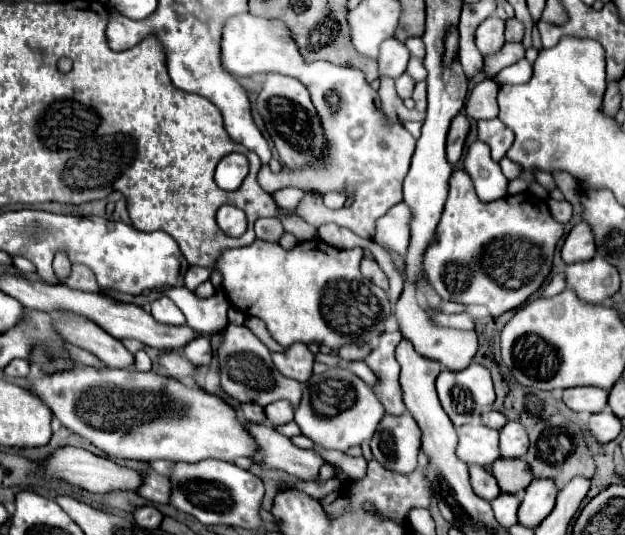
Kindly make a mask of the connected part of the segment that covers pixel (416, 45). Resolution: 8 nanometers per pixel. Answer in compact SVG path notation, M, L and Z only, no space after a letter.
M409 37L405 41L405 45L409 47L409 51L411 51L413 57L425 57L425 45L423 45L421 37Z

